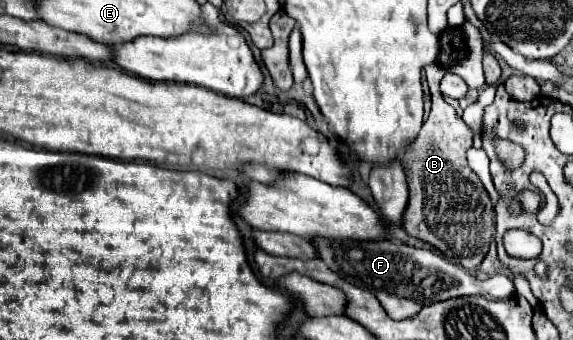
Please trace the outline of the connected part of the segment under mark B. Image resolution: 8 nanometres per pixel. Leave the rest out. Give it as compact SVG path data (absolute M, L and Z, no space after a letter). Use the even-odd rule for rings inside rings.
M447 27L439 35L439 41L439 61L425 67L433 107L417 139L413 139L413 145L409 143L403 155L403 167L409 183L409 203L403 213L403 227L409 235L435 245L447 259L459 259L453 263L461 263L469 269L473 263L481 263L485 259L493 241L493 203L481 179L467 165L465 153L471 149L473 133L439 91L439 81L447 73L449 65L469 55L467 43L463 33L453 27Z

